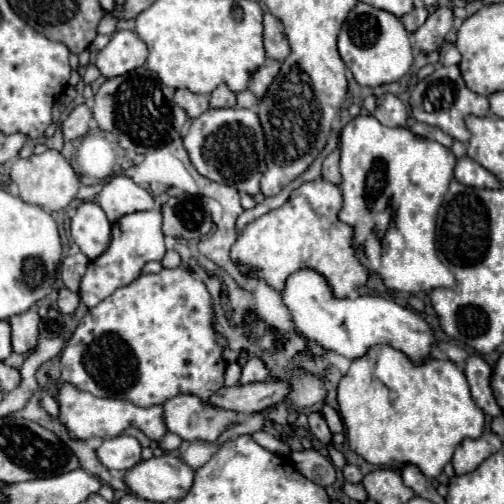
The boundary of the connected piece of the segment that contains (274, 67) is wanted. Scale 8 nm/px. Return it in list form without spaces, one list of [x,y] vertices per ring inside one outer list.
[[[268,60],[264,66],[260,66],[254,74],[252,74],[252,80],[248,84],[248,90],[252,90],[258,98],[264,96],[266,88],[272,84],[274,76],[278,74],[280,70],[280,62],[278,60]]]

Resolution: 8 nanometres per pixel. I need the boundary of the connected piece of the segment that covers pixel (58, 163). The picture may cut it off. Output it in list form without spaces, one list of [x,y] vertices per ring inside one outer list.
[[[46,150],[40,156],[30,156],[26,160],[18,158],[14,166],[10,168],[10,178],[20,186],[20,198],[24,202],[36,204],[44,208],[46,212],[64,210],[72,198],[76,198],[76,192],[80,188],[78,176],[72,170],[70,162],[58,152],[58,150]]]

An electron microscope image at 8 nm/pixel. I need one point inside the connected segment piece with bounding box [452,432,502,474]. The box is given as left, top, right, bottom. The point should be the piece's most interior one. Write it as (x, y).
(470, 453)

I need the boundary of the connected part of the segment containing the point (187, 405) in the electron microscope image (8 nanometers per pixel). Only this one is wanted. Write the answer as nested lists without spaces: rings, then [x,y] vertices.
[[[190,394],[174,396],[174,398],[166,400],[162,404],[162,408],[164,408],[164,424],[166,424],[168,432],[178,434],[182,440],[214,442],[230,424],[238,422],[236,412],[222,410],[222,408],[216,408],[216,406],[208,406],[208,404],[204,404],[204,400],[200,400],[198,396],[190,396]]]

